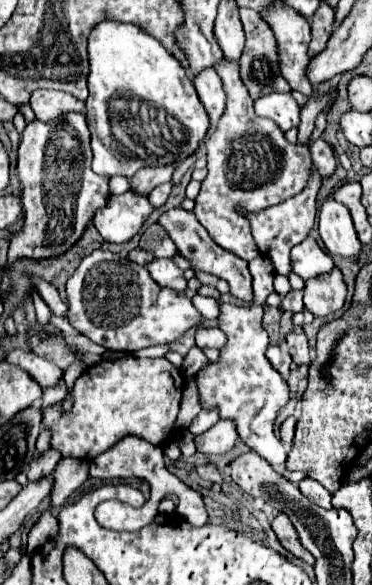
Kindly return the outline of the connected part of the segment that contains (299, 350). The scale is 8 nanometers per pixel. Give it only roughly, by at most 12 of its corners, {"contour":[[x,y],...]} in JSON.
{"contour":[[300,328],[286,336],[298,366],[310,362],[308,338]]}

